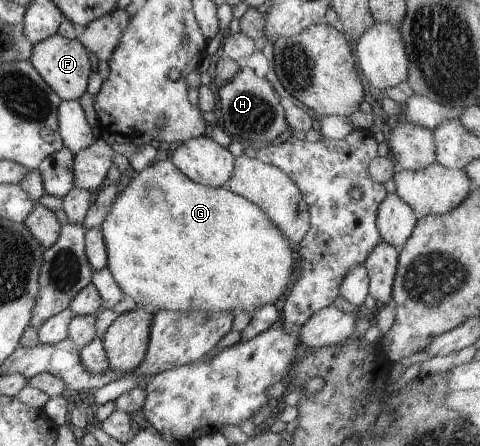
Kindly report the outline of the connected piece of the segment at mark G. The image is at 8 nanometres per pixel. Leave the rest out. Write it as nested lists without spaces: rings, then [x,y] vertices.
[[[171,159],[156,160],[150,167],[143,169],[140,173],[135,172],[130,184],[122,193],[117,194],[104,222],[101,225],[97,225],[97,227],[100,229],[104,241],[106,241],[107,268],[109,272],[124,295],[130,296],[138,307],[142,308],[145,305],[152,304],[156,310],[172,310],[184,313],[190,313],[191,311],[229,311],[233,313],[249,313],[252,316],[256,309],[260,309],[264,305],[276,304],[280,297],[284,296],[285,291],[288,289],[288,284],[293,283],[297,271],[297,257],[294,257],[294,251],[290,247],[291,241],[282,235],[282,231],[270,221],[270,217],[258,205],[254,205],[254,202],[248,201],[248,199],[233,191],[194,183],[172,163]]]

